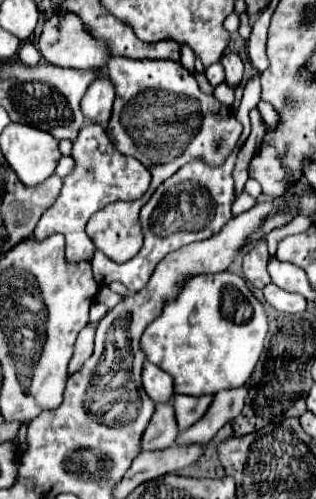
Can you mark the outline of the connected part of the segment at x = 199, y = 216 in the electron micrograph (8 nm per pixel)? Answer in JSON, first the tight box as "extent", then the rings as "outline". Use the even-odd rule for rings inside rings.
{"extent":[91,77,261,293],"outline":[[[255,77],[253,81],[247,83],[247,87],[243,91],[239,111],[237,111],[237,119],[243,125],[241,139],[239,139],[235,151],[223,163],[223,167],[209,167],[203,161],[193,161],[193,163],[185,165],[183,169],[179,169],[173,177],[163,181],[159,185],[159,189],[151,195],[151,199],[143,205],[143,209],[141,209],[141,227],[143,227],[145,243],[143,243],[139,255],[131,259],[131,263],[115,265],[99,249],[95,251],[95,255],[91,259],[91,265],[93,265],[93,277],[95,277],[97,285],[103,287],[103,285],[109,285],[113,281],[121,281],[131,293],[137,293],[147,285],[147,279],[151,277],[151,271],[155,269],[155,265],[167,253],[171,253],[175,249],[181,249],[187,243],[209,239],[211,235],[215,235],[231,219],[231,215],[233,215],[231,205],[235,201],[235,183],[233,183],[231,173],[233,173],[233,167],[235,167],[237,153],[239,153],[241,145],[245,143],[245,139],[249,137],[249,131],[251,131],[249,111],[259,103],[259,93],[261,93],[261,85],[259,85],[259,77]]]}

